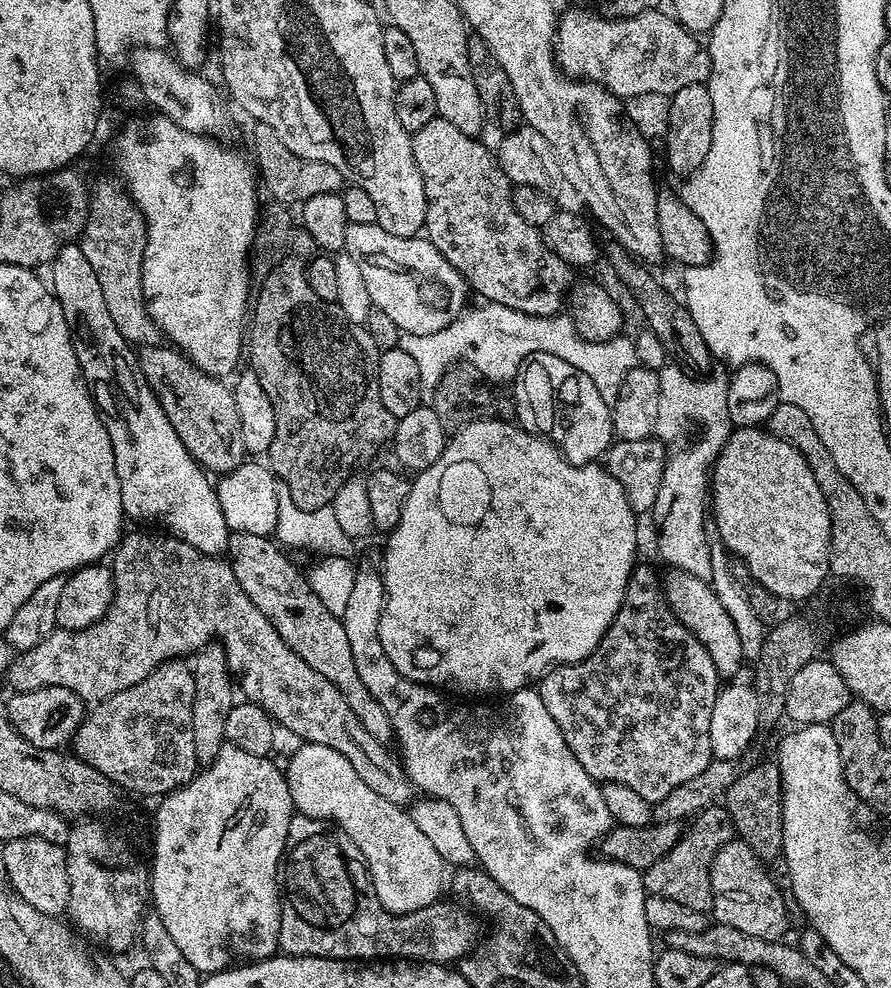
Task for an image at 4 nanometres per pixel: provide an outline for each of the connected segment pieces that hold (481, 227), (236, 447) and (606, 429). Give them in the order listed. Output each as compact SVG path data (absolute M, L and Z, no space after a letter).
M435 119L426 122L424 126L417 132L411 133L412 149L414 150L414 162L418 166L418 170L422 174L422 182L426 190L426 218L424 219L423 231L426 233L426 239L429 240L434 247L446 258L448 262L454 265L459 272L468 281L473 289L476 288L481 292L487 301L493 304L501 304L507 308L512 308L515 311L520 311L524 315L534 316L548 316L555 317L560 307L565 307L566 291L569 289L572 278L573 269L570 267L568 261L561 258L558 254L549 252L547 246L544 244L544 238L541 229L535 224L526 222L526 218L522 218L522 214L518 214L518 210L512 201L513 185L510 183L507 174L500 168L499 159L483 144L483 139L467 136L462 134L462 130L458 130L458 126L450 126L450 122L442 119Z
M166 344L141 345L137 356L143 376L163 412L184 448L197 457L197 463L214 476L227 475L243 464L246 453L231 387L222 384L215 375L201 371L182 352Z
M530 354L516 371L511 388L514 416L520 427L533 434L551 434L556 447L570 463L599 461L612 448L614 433L609 401L604 400L594 382L590 382L582 370L570 366L570 362L554 354Z

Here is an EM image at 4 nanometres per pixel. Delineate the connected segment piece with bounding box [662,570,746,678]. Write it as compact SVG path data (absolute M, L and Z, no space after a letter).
M672 570L668 573L670 573L669 576L665 575L662 580L662 595L668 603L668 608L680 619L685 628L689 628L696 635L698 642L702 642L702 646L710 654L717 673L721 677L739 677L736 675L739 674L740 667L746 663L742 642L738 638L730 614L726 614L722 602L718 602L716 591L712 589L711 583L700 580L688 572Z

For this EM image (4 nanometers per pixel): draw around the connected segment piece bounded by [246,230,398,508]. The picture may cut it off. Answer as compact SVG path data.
M296 230L291 233L291 243L288 250L273 269L269 270L263 277L264 285L260 288L260 293L255 293L254 303L250 308L250 327L246 332L246 352L252 355L251 371L255 372L258 382L262 382L262 390L266 390L266 398L270 398L270 406L274 406L274 426L276 427L276 437L274 442L270 442L270 450L266 454L267 463L273 473L282 481L283 487L290 490L290 498L300 508L326 508L331 505L335 495L338 494L339 488L348 480L353 479L355 470L359 464L364 464L367 460L372 460L376 456L376 451L383 444L387 445L396 433L397 416L390 414L386 406L382 406L382 398L378 394L378 362L380 361L380 352L378 351L378 341L371 336L365 325L355 324L347 320L341 314L336 304L326 302L310 290L310 282L306 278L308 262L312 259L317 251L314 238L303 230Z

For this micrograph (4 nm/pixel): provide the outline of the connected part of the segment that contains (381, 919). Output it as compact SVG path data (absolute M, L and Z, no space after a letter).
M320 820L320 832L314 832L300 842L286 838L282 861L282 903L280 906L279 951L286 956L325 956L331 960L380 962L385 958L407 958L416 962L420 956L420 936L428 943L428 952L437 964L447 965L469 955L473 947L472 924L464 916L452 916L452 908L437 902L417 912L391 912L376 897L372 877L358 846L348 840L335 824Z

